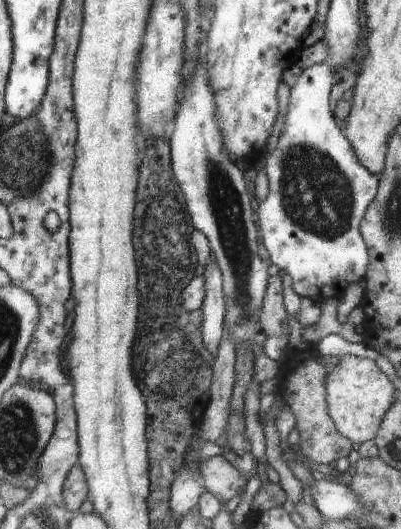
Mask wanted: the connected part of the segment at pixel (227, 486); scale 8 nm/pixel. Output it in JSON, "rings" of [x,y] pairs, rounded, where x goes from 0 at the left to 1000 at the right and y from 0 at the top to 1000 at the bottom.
{"rings":[[[556,862],[514,868],[499,892],[509,902],[511,928],[556,951],[601,934],[618,911]]]}

